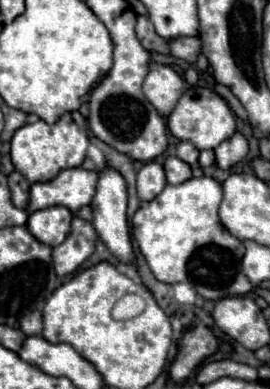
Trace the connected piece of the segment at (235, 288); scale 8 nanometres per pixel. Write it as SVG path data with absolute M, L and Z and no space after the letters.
M192 177L180 185L166 185L164 191L148 201L142 203L132 219L132 233L138 241L142 255L146 257L154 277L162 283L190 283L198 295L204 299L224 299L234 295L246 295L254 291L254 285L242 273L242 257L244 257L244 243L236 239L218 219L218 207L222 201L222 185L212 177Z

